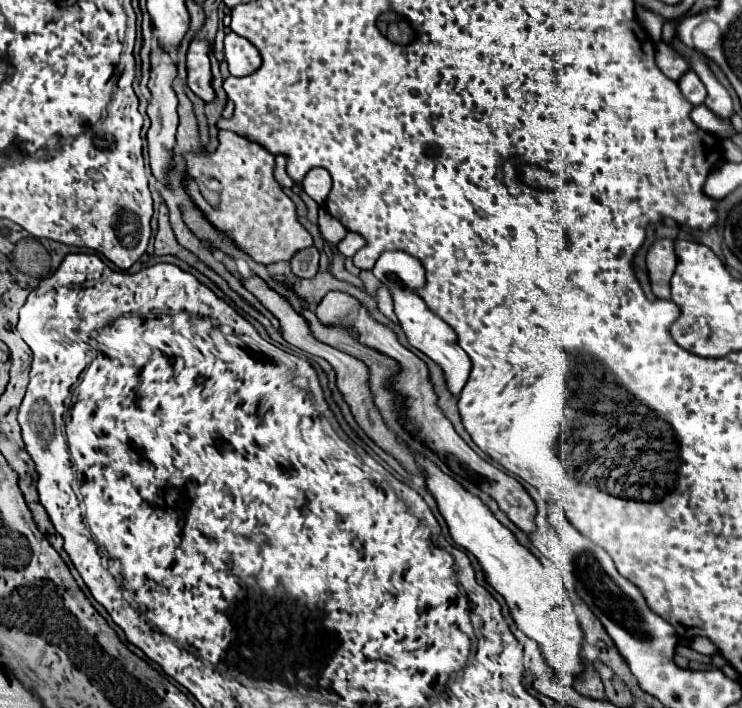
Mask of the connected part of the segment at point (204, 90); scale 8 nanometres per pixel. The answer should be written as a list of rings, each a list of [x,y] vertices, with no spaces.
[[[194,38],[190,42],[188,54],[186,54],[186,68],[188,68],[188,86],[190,90],[200,96],[202,100],[210,102],[214,100],[214,90],[210,86],[210,42]]]

